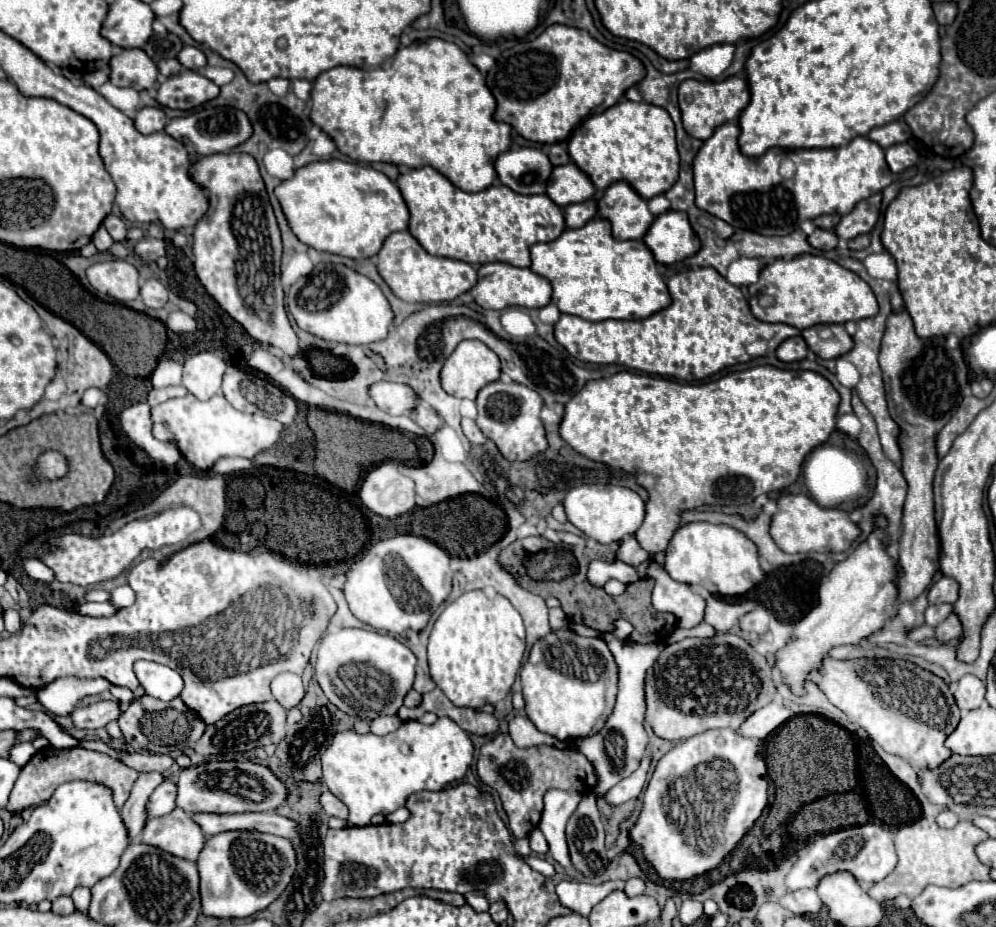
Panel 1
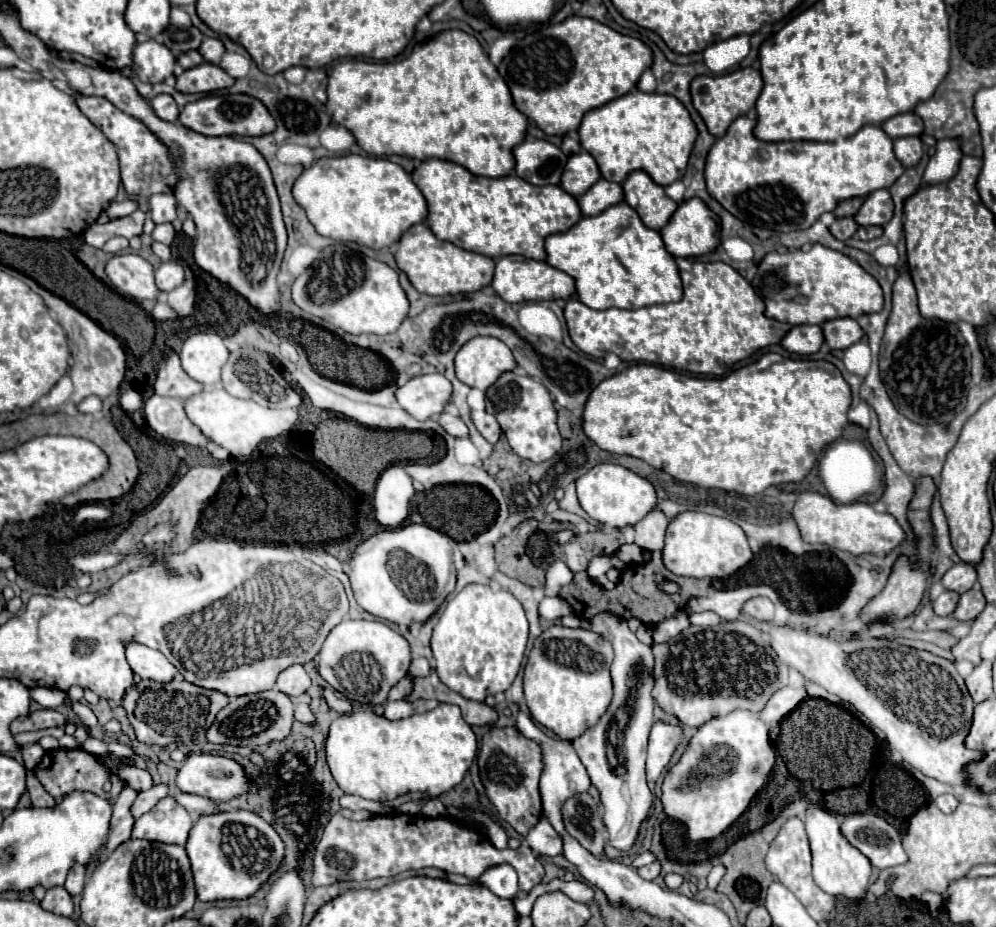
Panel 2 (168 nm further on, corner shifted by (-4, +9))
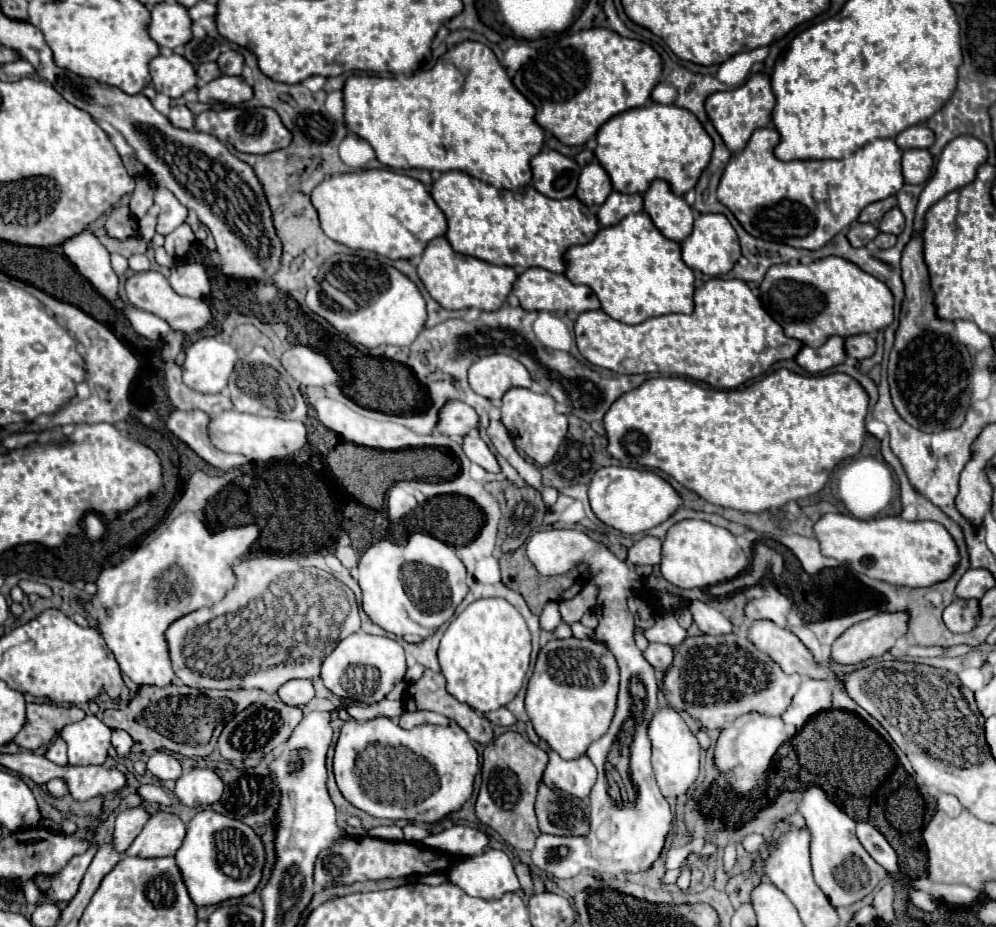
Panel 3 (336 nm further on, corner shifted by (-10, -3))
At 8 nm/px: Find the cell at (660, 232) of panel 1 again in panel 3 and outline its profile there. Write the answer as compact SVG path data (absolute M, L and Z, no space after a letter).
M702 213L694 221L692 233L680 243L680 247L682 247L682 261L690 269L702 271L712 277L728 273L740 257L740 245L738 245L738 235L736 235L734 227L730 225L730 221L724 215L714 215L714 213Z

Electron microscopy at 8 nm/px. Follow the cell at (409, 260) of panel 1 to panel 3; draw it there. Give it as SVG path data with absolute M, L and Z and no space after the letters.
M436 237L426 245L416 273L430 297L444 309L474 307L480 311L496 311L508 299L508 293L512 291L512 283L516 279L516 271L512 267L498 267L484 263L476 257L456 253L446 241L446 237Z

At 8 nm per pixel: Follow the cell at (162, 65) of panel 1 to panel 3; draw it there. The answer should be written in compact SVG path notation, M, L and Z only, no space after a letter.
M202 63L196 67L196 73L198 73L198 79L204 83L220 77L220 69L216 67L216 63Z

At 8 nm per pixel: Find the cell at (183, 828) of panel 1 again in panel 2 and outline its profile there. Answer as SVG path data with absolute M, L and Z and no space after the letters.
M172 797L160 799L146 815L136 819L132 839L184 845L194 825L192 815Z

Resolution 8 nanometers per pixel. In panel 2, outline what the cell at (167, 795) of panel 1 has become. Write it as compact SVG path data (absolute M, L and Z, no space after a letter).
M154 785L152 789L138 793L138 799L134 801L134 807L130 809L132 815L134 815L134 819L138 819L138 817L144 815L146 811L150 811L150 809L152 809L162 797L166 797L166 795L168 795L166 785Z

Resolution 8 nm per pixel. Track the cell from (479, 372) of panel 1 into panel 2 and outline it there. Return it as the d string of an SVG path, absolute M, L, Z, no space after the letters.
M474 337L456 355L456 377L486 391L502 373L514 371L512 351L494 337Z

